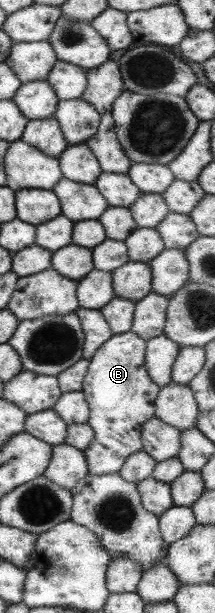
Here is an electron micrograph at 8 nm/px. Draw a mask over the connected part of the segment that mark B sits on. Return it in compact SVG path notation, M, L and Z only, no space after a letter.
M130 330L121 334L112 334L89 358L89 364L83 379L82 393L89 415L86 424L93 430L94 436L87 449L83 450L89 476L103 476L118 473L129 455L142 450L141 426L154 418L154 401L160 389L149 379L144 365L146 341Z

